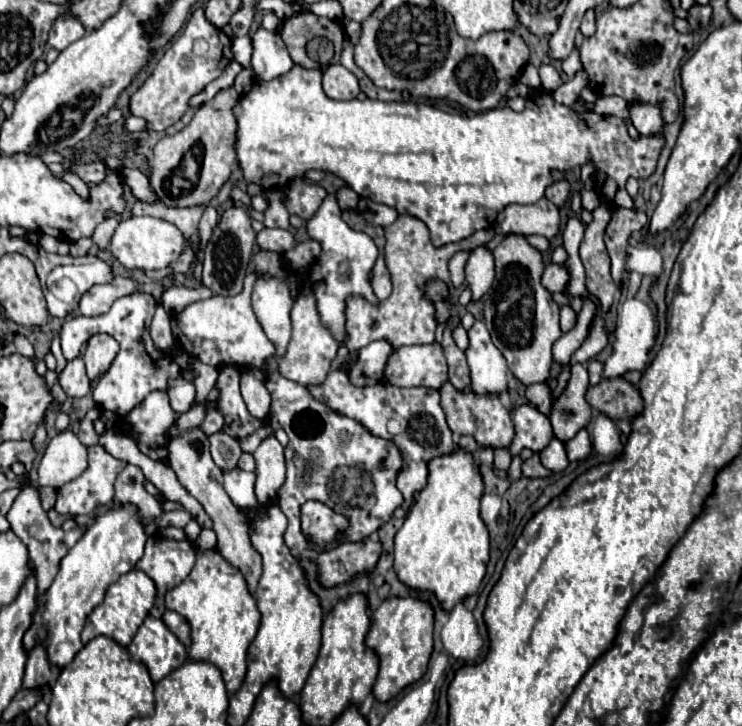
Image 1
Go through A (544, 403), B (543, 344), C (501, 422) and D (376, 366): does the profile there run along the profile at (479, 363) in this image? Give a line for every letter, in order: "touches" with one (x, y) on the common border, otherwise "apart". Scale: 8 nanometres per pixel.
A: apart
B: touches (495, 344)
C: touches (482, 394)
D: apart

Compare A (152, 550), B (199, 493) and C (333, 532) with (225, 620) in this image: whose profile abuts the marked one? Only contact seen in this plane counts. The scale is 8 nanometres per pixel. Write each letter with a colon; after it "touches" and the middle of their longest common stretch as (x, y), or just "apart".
A: touches (179, 583)
B: touches (237, 569)
C: apart

